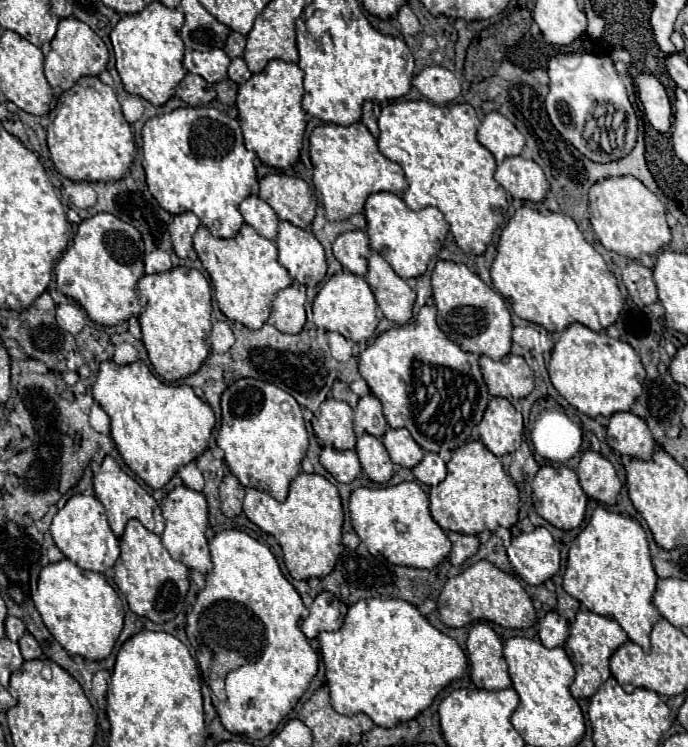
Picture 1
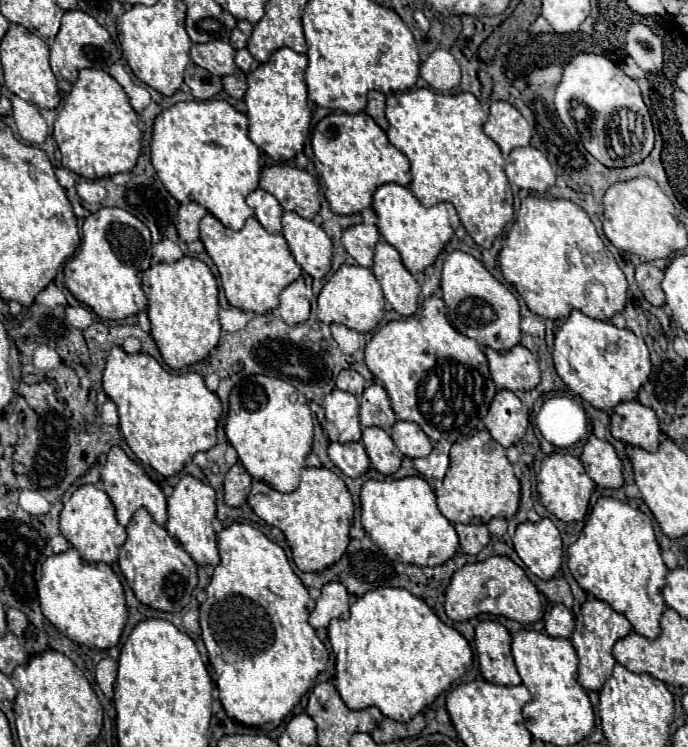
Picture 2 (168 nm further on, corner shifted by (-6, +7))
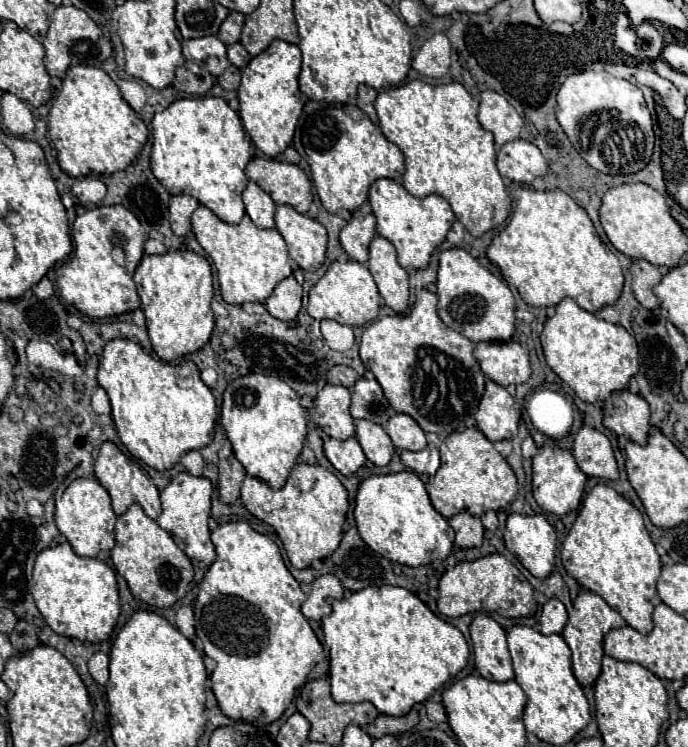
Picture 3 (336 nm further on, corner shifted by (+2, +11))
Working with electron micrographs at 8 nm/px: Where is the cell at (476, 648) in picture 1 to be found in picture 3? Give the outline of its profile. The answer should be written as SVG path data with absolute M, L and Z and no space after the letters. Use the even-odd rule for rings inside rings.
M476 615L470 625L475 669L490 681L514 679L506 631L492 617Z

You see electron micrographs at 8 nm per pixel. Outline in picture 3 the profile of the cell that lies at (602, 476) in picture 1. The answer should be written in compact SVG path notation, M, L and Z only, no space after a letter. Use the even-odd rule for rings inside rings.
M582 427L574 439L572 455L576 465L588 477L618 479L618 465L614 461L614 451L608 437L592 427Z

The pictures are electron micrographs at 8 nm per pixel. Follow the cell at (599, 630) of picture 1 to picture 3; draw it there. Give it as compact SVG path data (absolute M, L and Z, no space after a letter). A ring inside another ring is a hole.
M582 589L580 595L576 597L574 615L576 615L578 621L568 623L566 629L562 631L562 637L566 639L568 647L572 649L572 663L574 663L576 681L580 685L594 685L594 681L600 675L600 667L602 667L602 657L604 657L602 641L604 641L604 635L614 627L624 627L626 621L618 615L618 611L608 607L608 603L600 595L588 591L588 589Z

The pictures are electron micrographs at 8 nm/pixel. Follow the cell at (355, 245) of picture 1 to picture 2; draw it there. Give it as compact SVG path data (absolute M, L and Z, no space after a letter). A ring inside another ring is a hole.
M352 225L342 233L344 249L358 261L362 267L372 267L374 263L374 247L380 239L376 225Z

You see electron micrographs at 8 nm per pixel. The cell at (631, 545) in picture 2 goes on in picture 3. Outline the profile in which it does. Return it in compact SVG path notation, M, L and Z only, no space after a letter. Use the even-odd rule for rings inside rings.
M596 485L586 495L578 519L562 545L560 557L568 575L572 575L582 587L600 595L630 627L640 633L652 631L652 611L660 603L656 581L662 563L644 527L642 513L630 501L606 485Z

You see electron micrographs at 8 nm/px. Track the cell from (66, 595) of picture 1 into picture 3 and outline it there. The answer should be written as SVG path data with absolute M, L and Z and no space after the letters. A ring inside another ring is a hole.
M68 541L58 543L56 547L46 547L38 553L30 593L36 601L38 611L52 627L52 631L64 637L76 637L80 641L106 641L114 631L116 619L120 615L118 585L114 571L98 559L78 557Z

